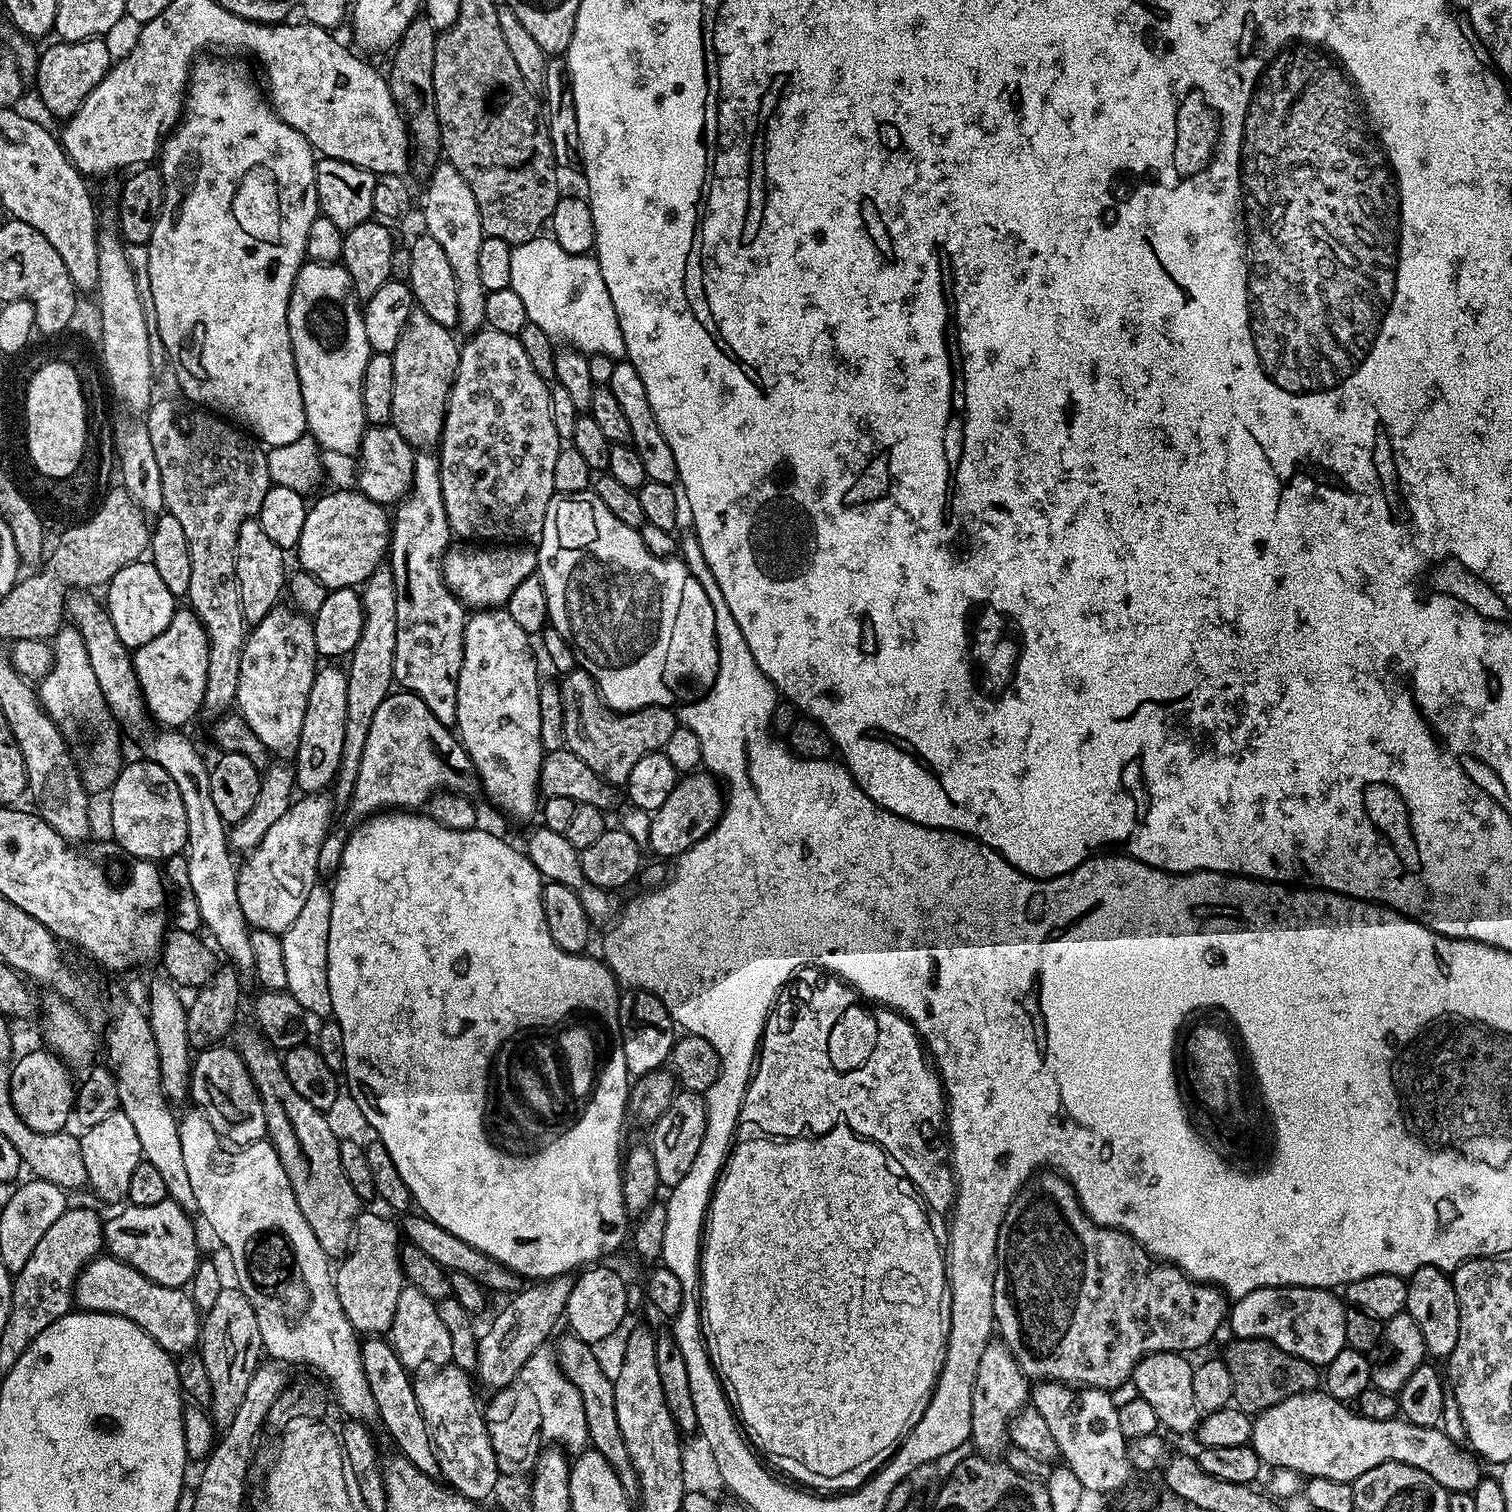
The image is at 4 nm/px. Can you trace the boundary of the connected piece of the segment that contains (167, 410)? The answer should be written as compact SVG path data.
M153 399L146 413L150 434L150 447L158 461L158 474L162 474L162 498L166 512L179 519L186 536L190 556L190 582L187 603L201 626L205 628L209 642L209 677L203 711L224 714L236 703L239 662L246 637L246 623L239 598L238 578L235 576L235 552L242 524L255 517L270 487L267 472L268 453L247 431L216 414L192 416L180 424L176 408L168 400Z

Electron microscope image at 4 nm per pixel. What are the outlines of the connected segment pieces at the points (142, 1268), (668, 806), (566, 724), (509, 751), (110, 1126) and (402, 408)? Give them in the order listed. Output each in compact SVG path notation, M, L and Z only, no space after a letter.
M169 1198L150 1206L127 1205L122 1212L104 1220L107 1253L128 1263L158 1285L185 1287L200 1261L196 1232L190 1219L191 1215Z
M696 770L683 778L677 779L660 809L651 813L649 822L649 849L660 856L678 858L685 850L691 848L696 840L706 838L712 832L712 827L720 820L722 811L722 788L717 777L704 770Z
M579 668L565 675L559 685L565 747L589 768L602 774L629 773L640 758L661 751L680 724L677 713L671 707L650 706L625 713L611 710L604 703L595 679Z
M481 609L472 615L465 621L462 670L457 678L456 732L472 760L472 767L479 774L483 795L488 795L514 819L530 820L538 812L538 778L545 755L541 745L540 674L536 654L529 644L530 636L512 619L507 609Z
M119 1110L110 1114L105 1121L85 1129L79 1141L91 1193L99 1201L110 1204L123 1201L129 1192L132 1174L143 1159L138 1135L126 1114Z
M414 308L390 353L394 368L390 424L415 450L430 450L439 445L449 391L460 357L460 344L454 334L424 311Z

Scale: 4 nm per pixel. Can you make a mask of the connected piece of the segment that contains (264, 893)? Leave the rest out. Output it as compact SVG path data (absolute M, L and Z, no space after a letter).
M307 793L295 799L239 865L237 894L249 925L257 931L282 934L298 918L310 890L318 882L318 855L331 826L333 801L327 793Z

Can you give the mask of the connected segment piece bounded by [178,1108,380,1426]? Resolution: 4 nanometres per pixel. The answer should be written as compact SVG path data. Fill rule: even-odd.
M191 1108L178 1123L184 1166L188 1173L198 1209L250 1208L250 1212L208 1212L205 1222L221 1244L228 1250L234 1268L235 1285L243 1290L254 1306L259 1334L262 1335L263 1351L273 1361L304 1362L318 1371L329 1388L333 1401L346 1414L345 1417L369 1426L380 1421L374 1394L367 1385L366 1372L362 1367L361 1339L355 1323L342 1310L338 1298L334 1268L318 1238L310 1230L302 1210L298 1209L297 1196L290 1186L289 1176L277 1150L271 1141L262 1139L244 1147L228 1147L224 1139L212 1128L207 1116L197 1108ZM278 1232L290 1246L299 1281L308 1292L308 1304L296 1322L312 1326L312 1334L293 1330L293 1324L284 1312L283 1302L277 1293L262 1294L256 1285L250 1256L253 1240L258 1236Z

